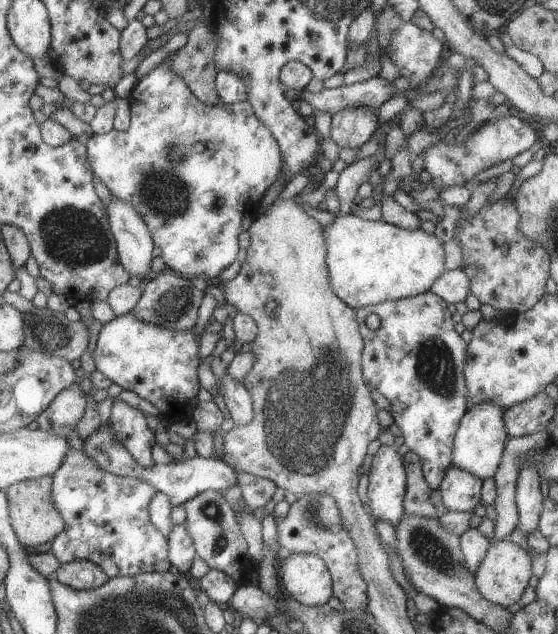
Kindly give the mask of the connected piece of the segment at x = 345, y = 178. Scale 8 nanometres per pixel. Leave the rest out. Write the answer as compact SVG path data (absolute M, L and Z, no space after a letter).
M374 154L371 157L361 158L341 170L336 186L333 188L339 202L337 214L343 216L350 213L349 206L357 199L357 188L363 182L367 182L371 172L377 169L383 158L383 155Z

